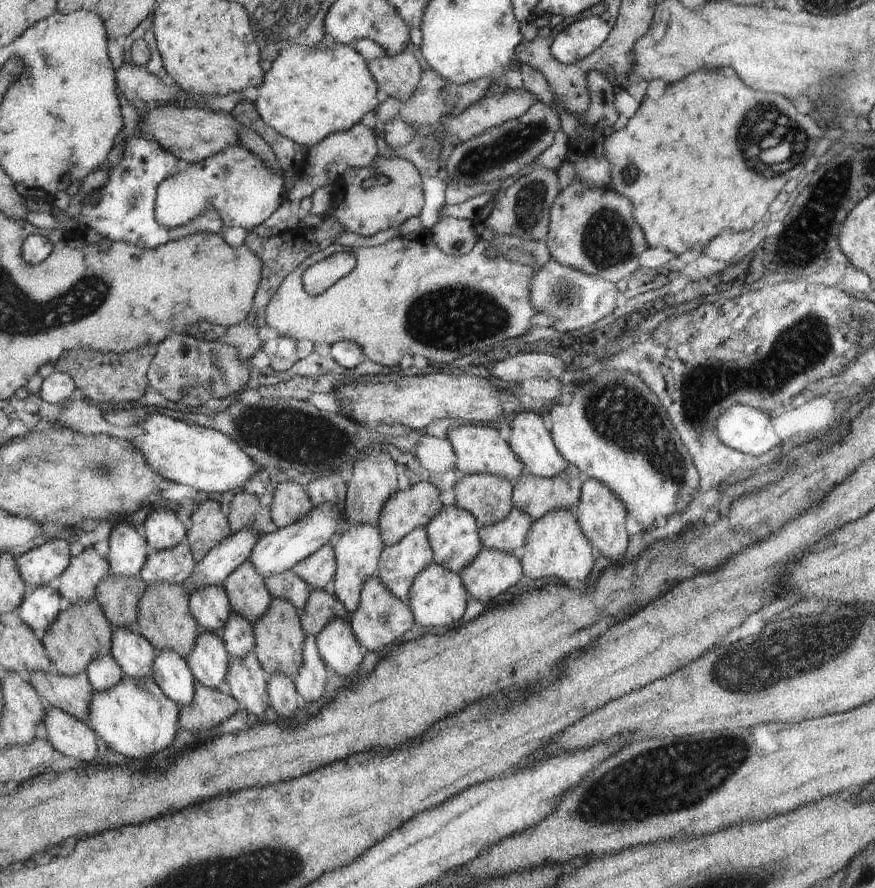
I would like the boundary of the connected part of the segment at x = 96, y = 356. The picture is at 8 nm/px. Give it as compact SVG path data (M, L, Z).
M144 344L132 352L124 354L95 353L87 348L76 348L63 352L54 363L55 368L72 377L76 388L80 389L87 400L95 404L138 404L149 386L148 368L156 354L157 344Z

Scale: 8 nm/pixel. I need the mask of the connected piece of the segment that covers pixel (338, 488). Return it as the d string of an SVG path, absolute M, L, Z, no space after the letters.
M332 472L326 476L319 477L318 480L312 480L305 487L306 494L313 506L330 502L344 500L347 496L347 483L342 479L339 472Z

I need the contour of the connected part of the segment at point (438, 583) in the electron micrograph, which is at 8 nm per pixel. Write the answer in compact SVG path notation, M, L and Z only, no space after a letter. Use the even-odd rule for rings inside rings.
M435 561L426 566L410 587L409 606L414 616L415 624L424 628L448 629L462 623L462 617L466 612L467 600L470 594L467 592L460 575L452 570L442 568Z

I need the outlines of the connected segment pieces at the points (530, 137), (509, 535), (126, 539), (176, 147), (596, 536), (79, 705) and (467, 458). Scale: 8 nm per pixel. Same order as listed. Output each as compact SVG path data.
M536 101L520 118L510 120L466 140L453 147L446 163L446 170L452 182L476 186L476 184L494 184L494 182L512 181L520 170L532 166L534 160L548 150L554 138L560 132L560 120L555 108L548 108Z
M513 507L504 520L492 526L480 525L478 532L484 547L510 554L516 552L519 555L526 544L526 536L532 523L531 516Z
M127 521L119 522L110 533L107 563L115 576L138 576L146 564L148 543Z
M153 104L149 105L146 116L141 116L138 127L146 132L146 137L156 140L166 152L172 156L178 156L185 164L196 164L202 162L218 152L222 152L228 146L240 144L238 130L240 124L231 113L222 111L211 111L203 106L193 106L184 104Z
M583 477L580 500L576 509L578 524L592 546L598 548L602 556L606 556L608 560L614 560L614 562L624 559L628 548L630 537L626 531L626 515L627 508L624 502L606 484L602 484L600 480L594 480L594 478Z
M32 672L27 681L49 706L54 706L78 718L90 727L90 698L92 684L86 673L76 676L56 675L50 672Z
M463 424L450 426L446 440L450 442L452 450L456 452L457 469L463 475L468 474L494 474L500 478L514 481L525 470L524 464L516 458L516 454L508 448L508 443L500 437L498 430L494 427L482 426L481 424Z

